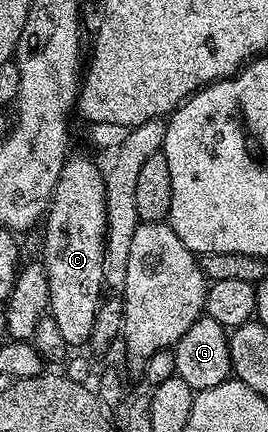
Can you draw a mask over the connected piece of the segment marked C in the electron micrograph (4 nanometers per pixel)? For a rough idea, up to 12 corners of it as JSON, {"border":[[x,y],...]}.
{"border":[[92,157],[53,189],[39,258],[66,347],[93,334],[107,196]]}

